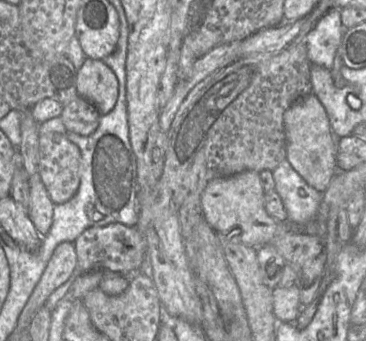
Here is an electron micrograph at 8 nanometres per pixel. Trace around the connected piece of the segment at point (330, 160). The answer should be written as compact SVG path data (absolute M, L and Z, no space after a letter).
M312 93L292 104L284 113L286 160L303 180L324 193L337 171L336 138L331 130L326 110Z

